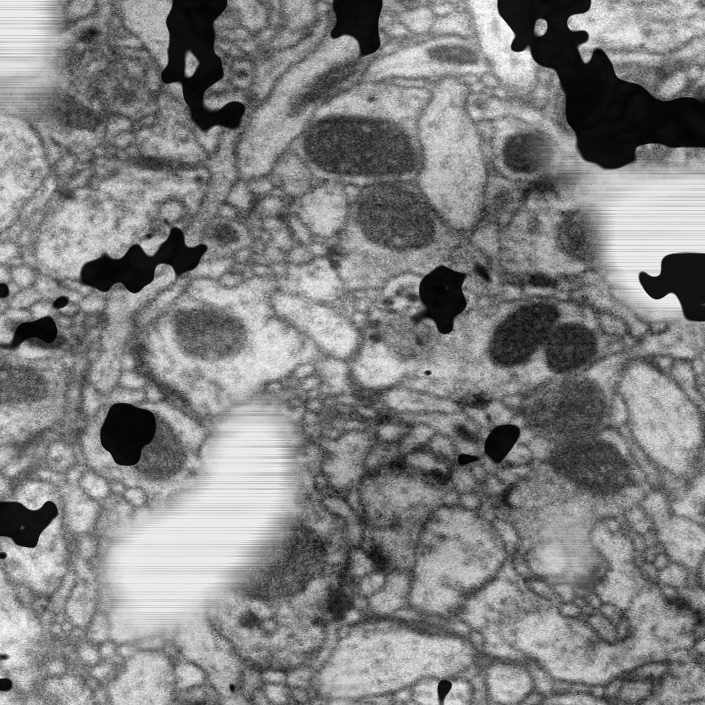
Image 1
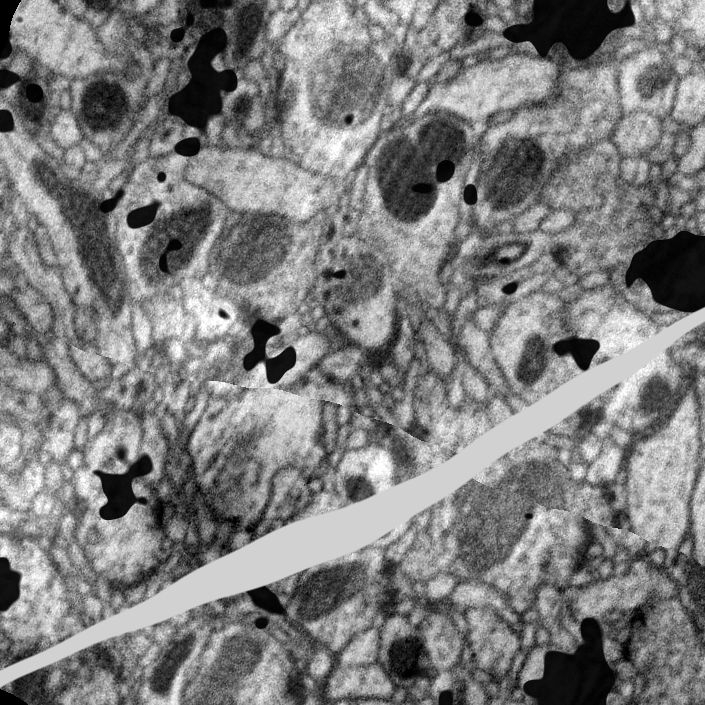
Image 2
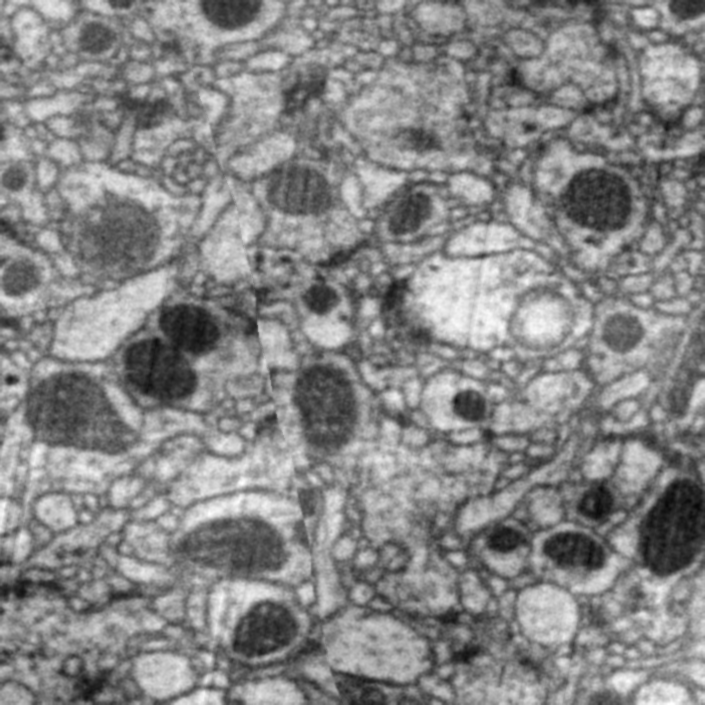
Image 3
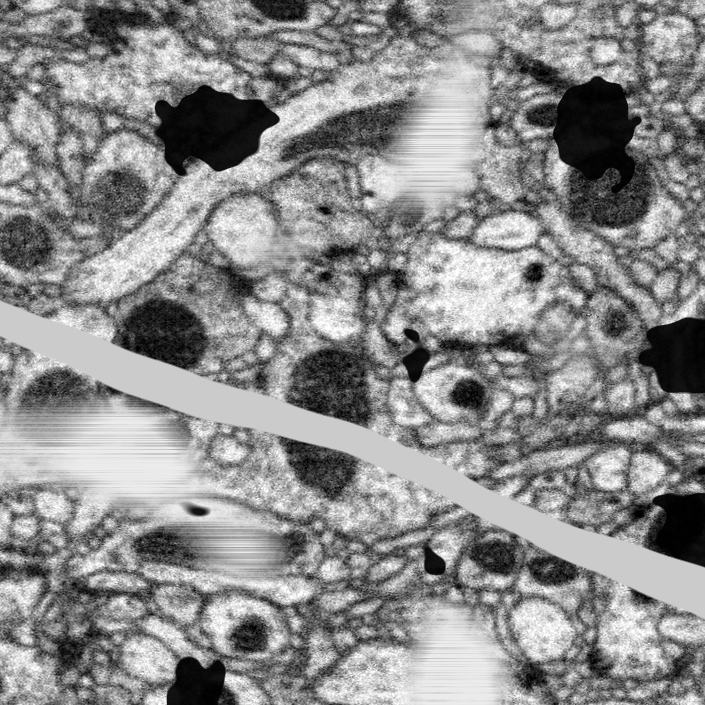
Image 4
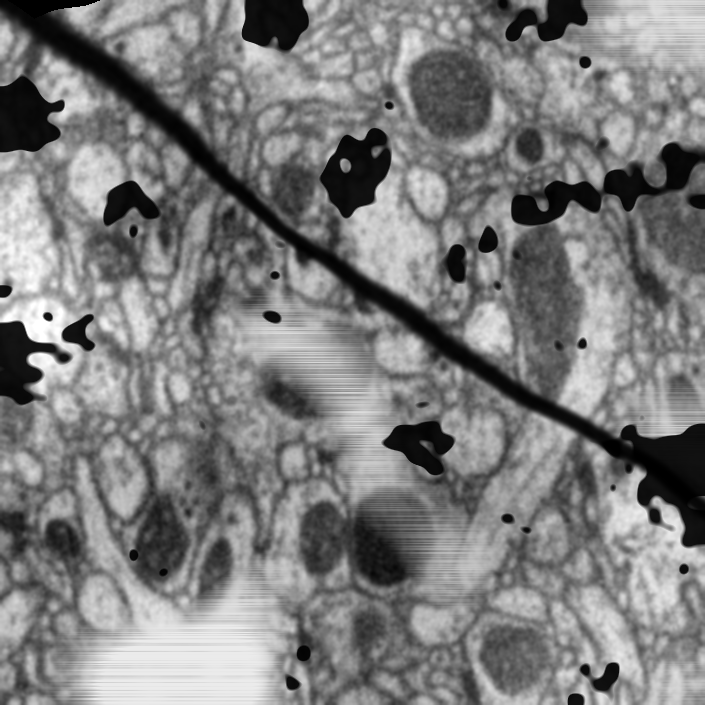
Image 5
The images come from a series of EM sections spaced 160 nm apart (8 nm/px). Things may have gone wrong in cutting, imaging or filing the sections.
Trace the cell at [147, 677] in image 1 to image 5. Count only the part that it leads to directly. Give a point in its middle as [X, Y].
[94, 175]

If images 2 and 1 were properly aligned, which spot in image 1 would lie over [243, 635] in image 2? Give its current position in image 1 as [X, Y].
[62, 368]

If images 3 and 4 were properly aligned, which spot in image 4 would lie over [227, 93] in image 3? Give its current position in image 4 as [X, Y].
[240, 86]

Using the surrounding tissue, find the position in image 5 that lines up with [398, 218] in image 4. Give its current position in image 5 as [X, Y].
[448, 317]

